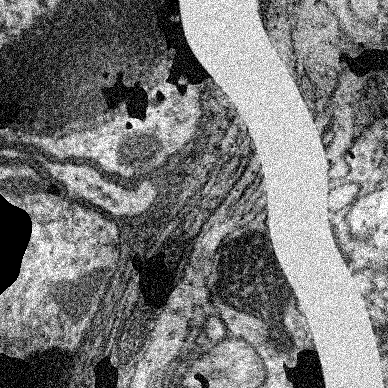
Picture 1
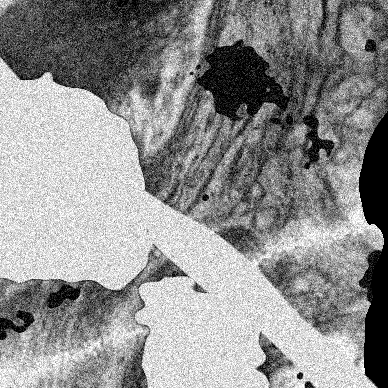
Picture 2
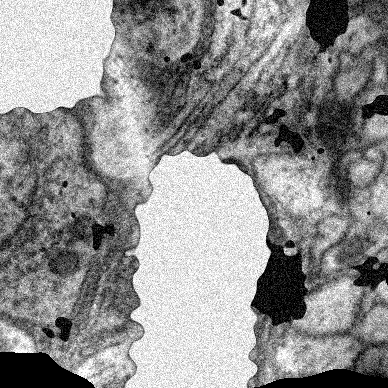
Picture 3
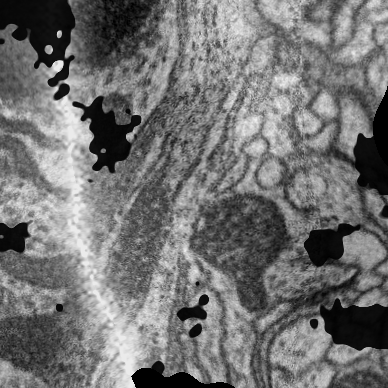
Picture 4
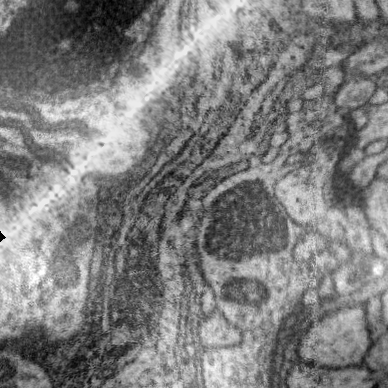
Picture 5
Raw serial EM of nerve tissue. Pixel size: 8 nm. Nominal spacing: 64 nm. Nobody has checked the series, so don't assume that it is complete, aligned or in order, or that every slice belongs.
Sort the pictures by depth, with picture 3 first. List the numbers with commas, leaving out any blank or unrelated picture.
3, 5, 2, 1, 4

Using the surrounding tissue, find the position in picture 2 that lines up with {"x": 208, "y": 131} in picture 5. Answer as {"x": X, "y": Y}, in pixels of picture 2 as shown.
{"x": 193, "y": 178}

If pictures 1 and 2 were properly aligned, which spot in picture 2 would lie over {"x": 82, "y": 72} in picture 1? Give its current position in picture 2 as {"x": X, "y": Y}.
{"x": 63, "y": 54}

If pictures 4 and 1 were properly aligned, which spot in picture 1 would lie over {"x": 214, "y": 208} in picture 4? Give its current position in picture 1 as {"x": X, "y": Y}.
{"x": 231, "y": 247}

